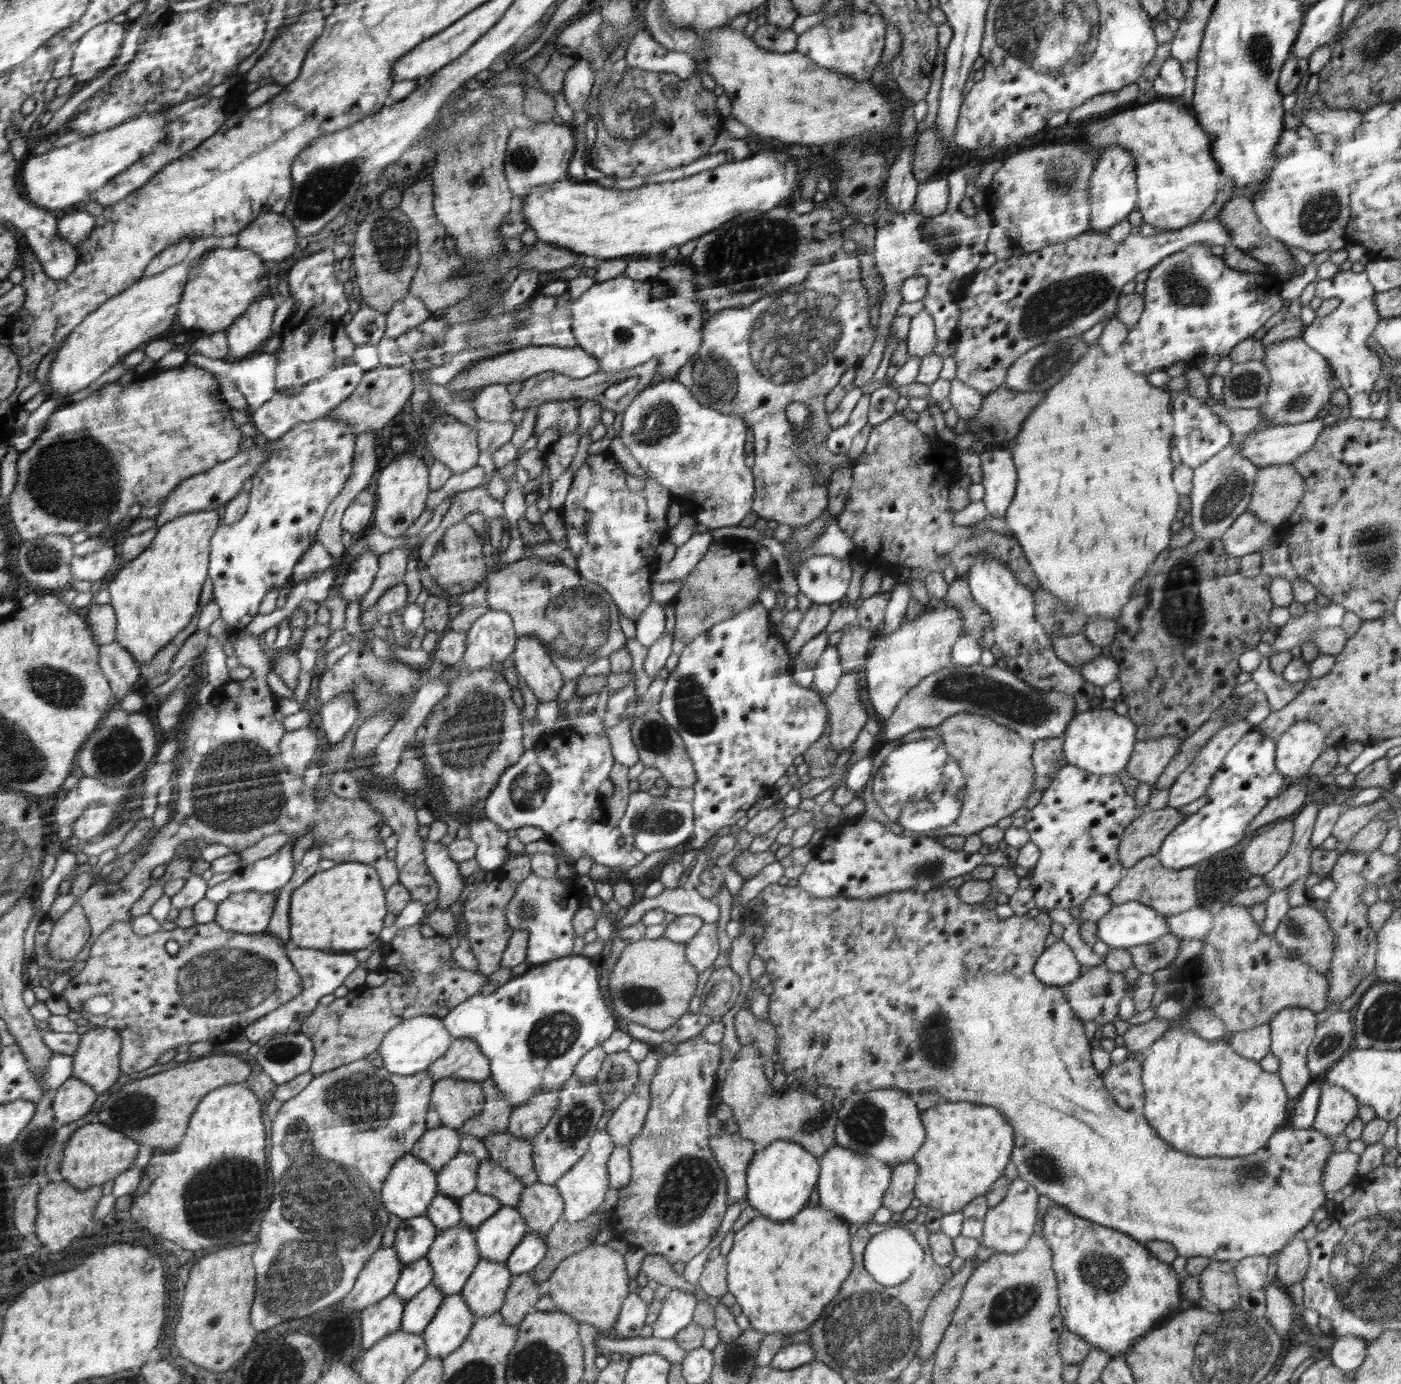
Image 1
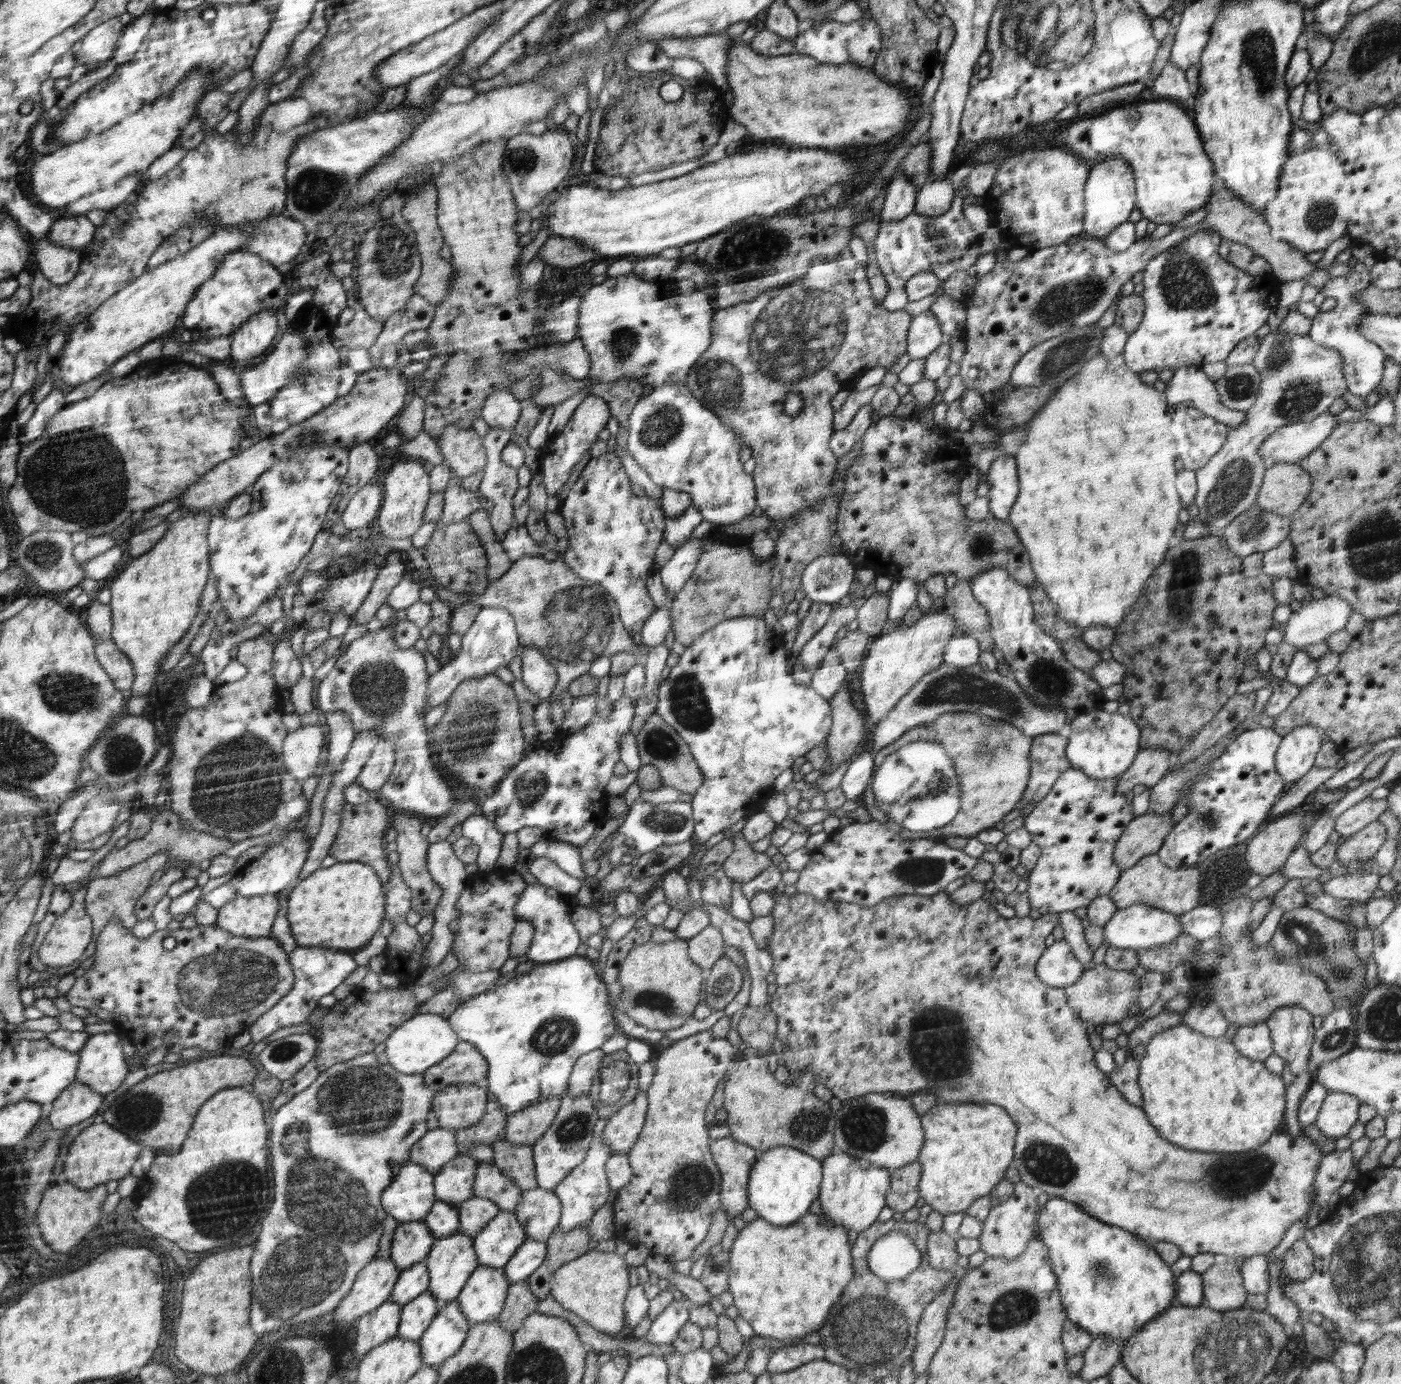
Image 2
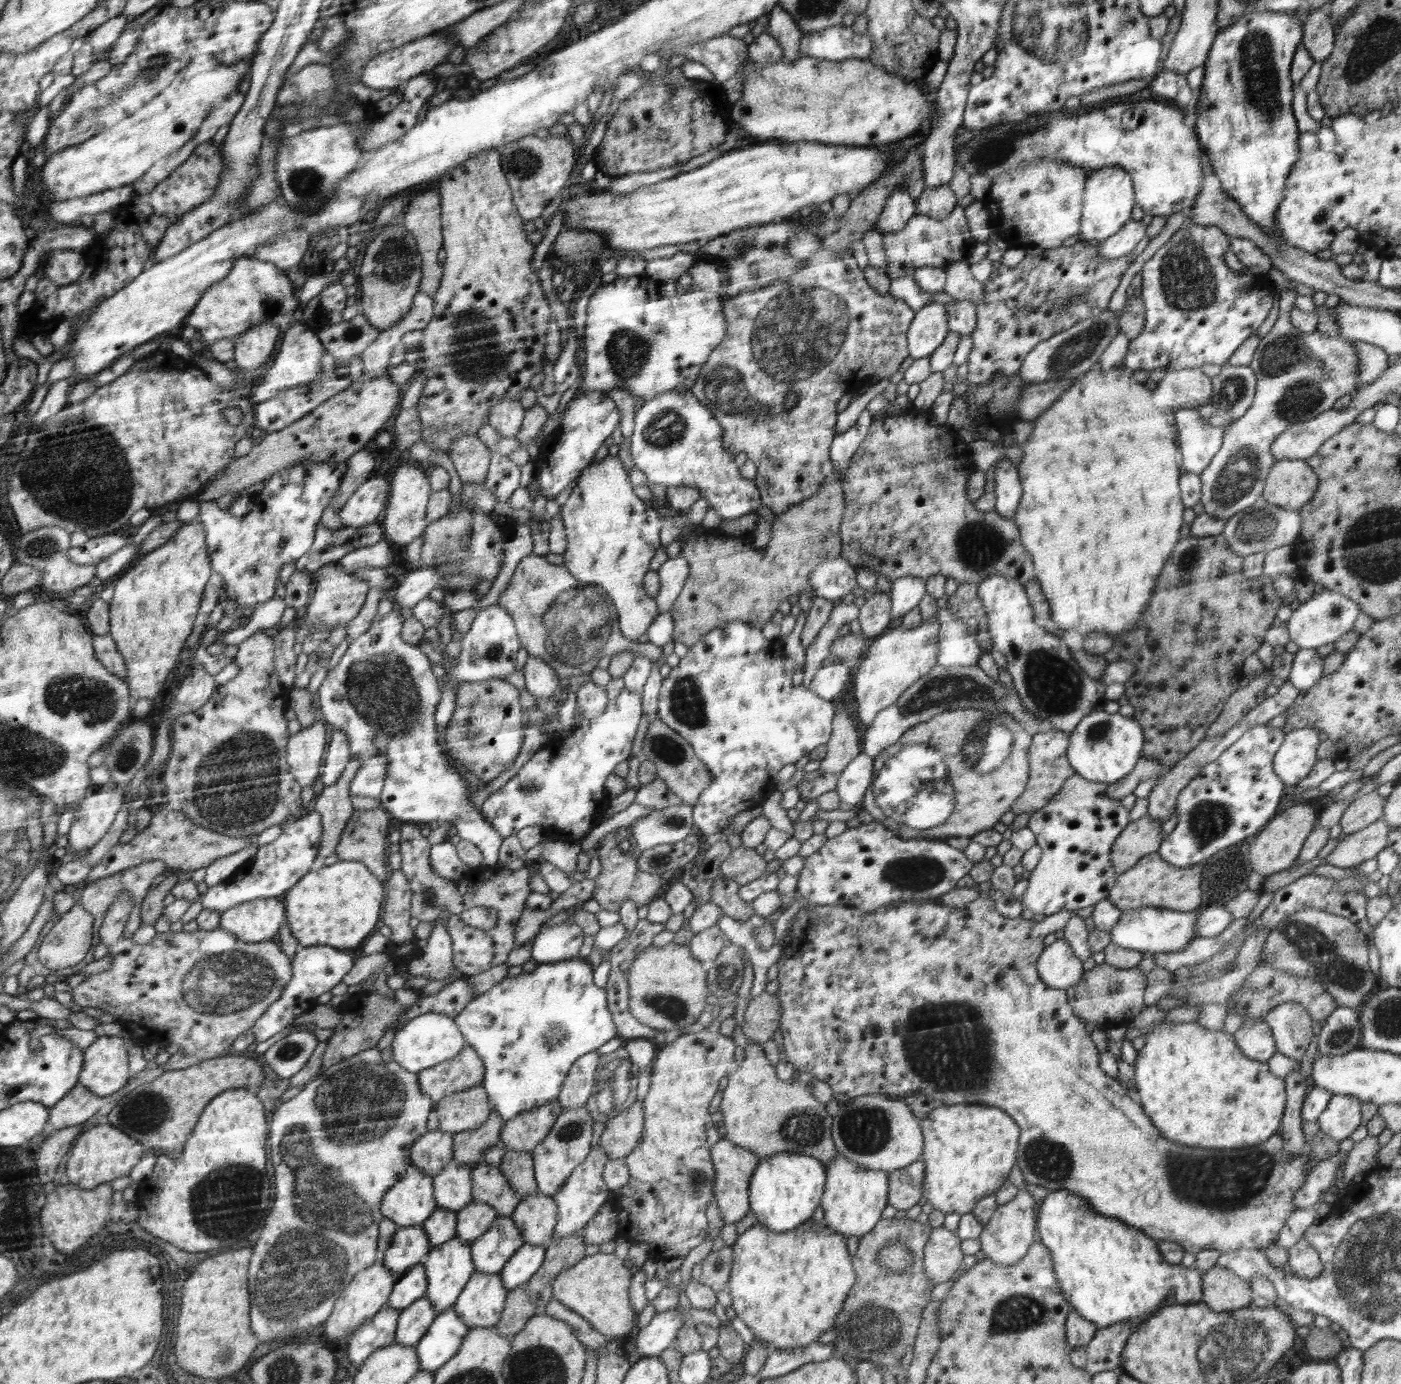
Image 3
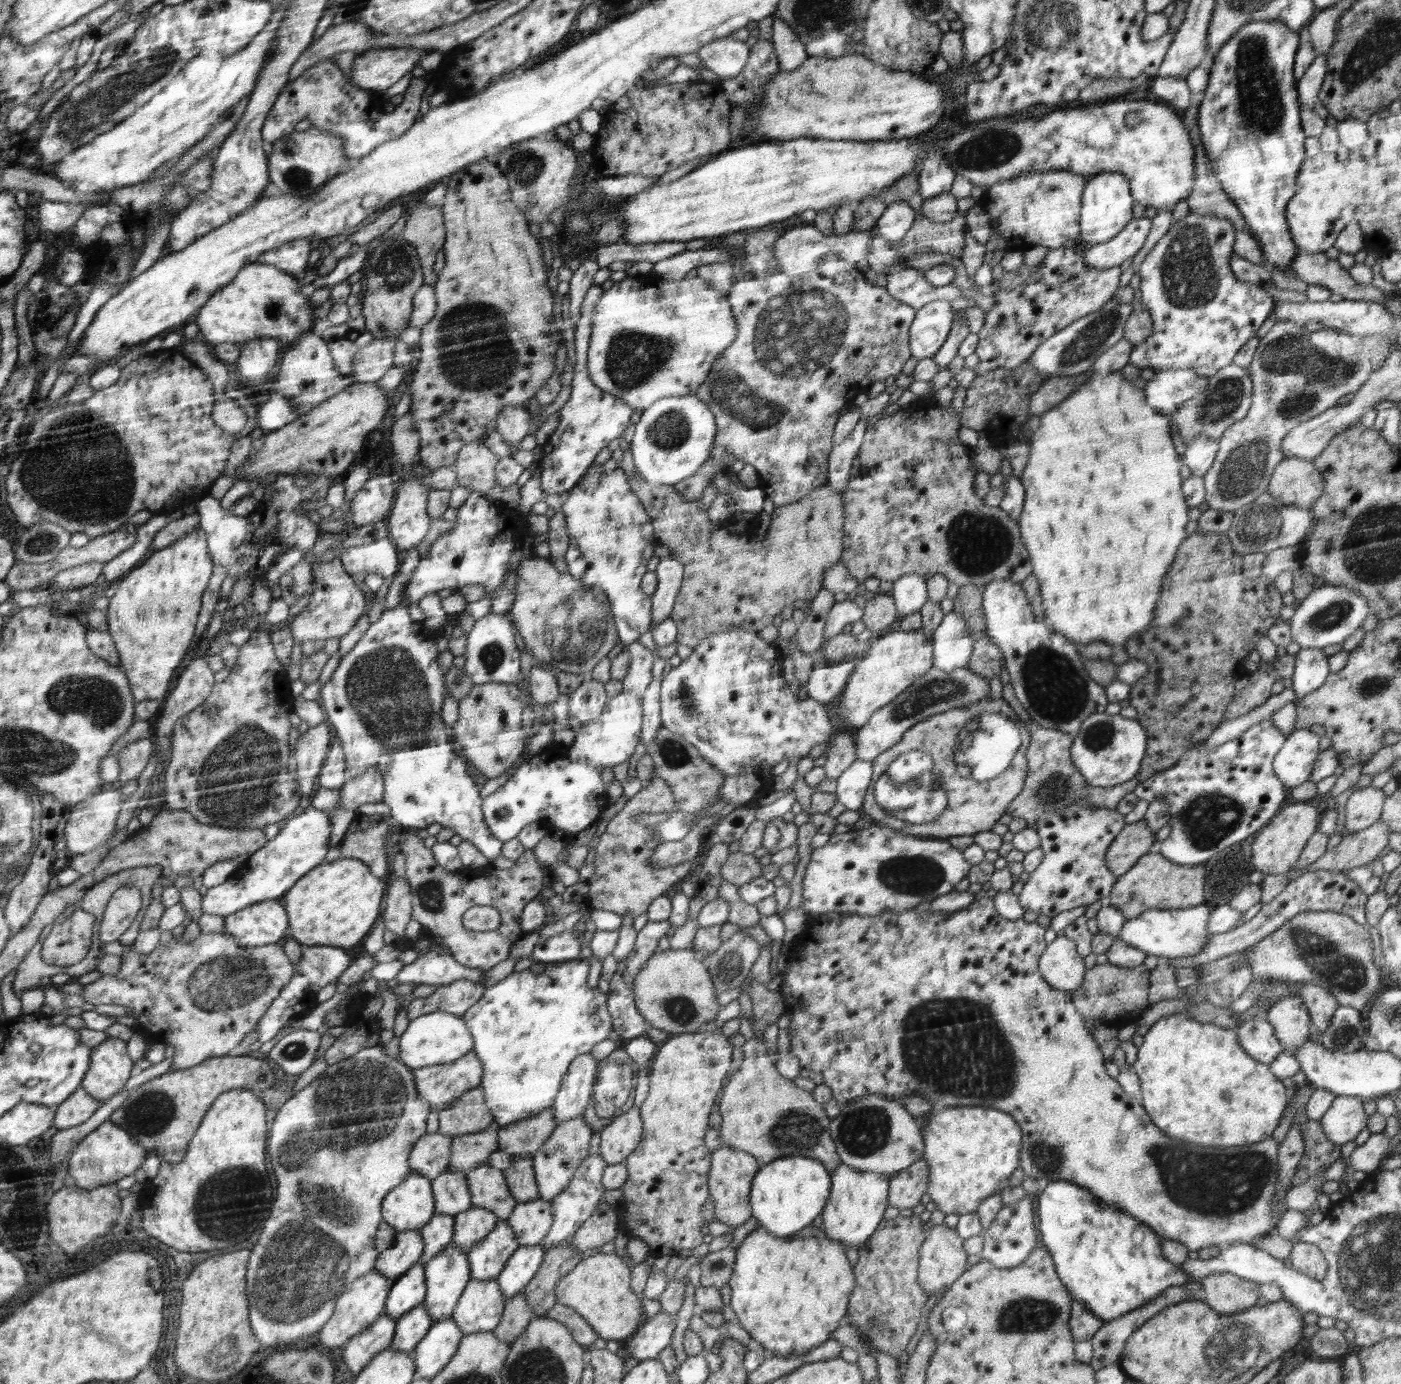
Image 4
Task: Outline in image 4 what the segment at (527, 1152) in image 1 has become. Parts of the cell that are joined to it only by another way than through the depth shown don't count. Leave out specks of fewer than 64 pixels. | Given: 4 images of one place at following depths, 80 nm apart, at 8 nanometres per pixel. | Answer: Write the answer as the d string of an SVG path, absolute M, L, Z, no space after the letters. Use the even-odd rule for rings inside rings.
M511 1155L511 1165L503 1173L506 1175L507 1186L518 1203L535 1201L539 1197L532 1156Z

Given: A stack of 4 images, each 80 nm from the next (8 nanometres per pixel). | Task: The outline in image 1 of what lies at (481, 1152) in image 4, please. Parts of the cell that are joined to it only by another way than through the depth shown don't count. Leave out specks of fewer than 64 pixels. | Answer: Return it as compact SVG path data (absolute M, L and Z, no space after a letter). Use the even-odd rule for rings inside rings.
M491 1077L482 1083L485 1097L483 1112L468 1120L460 1128L460 1138L474 1136L482 1139L502 1134L510 1128L510 1118L514 1107L505 1098L502 1091L494 1084Z

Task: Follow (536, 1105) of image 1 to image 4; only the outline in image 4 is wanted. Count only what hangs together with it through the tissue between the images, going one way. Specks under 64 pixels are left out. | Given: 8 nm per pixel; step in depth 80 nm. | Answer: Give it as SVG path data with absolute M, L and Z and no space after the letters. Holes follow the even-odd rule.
M551 1106L534 1117L500 1128L499 1149L509 1155L532 1156L547 1143L557 1125L555 1110Z

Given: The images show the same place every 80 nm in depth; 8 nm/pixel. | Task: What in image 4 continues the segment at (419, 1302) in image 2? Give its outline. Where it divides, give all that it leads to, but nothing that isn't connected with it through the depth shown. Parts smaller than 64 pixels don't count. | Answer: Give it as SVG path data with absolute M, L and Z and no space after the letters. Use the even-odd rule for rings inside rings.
M424 1304L418 1305L398 1320L395 1338L390 1348L412 1354L415 1346L424 1338L433 1323L434 1320L428 1314Z

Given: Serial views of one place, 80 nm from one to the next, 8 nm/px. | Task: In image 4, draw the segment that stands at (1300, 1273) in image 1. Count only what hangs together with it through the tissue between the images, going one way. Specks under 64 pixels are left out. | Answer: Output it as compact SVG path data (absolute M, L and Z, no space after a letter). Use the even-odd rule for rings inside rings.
M1296 1241L1289 1254L1290 1264L1310 1279L1320 1280L1328 1272L1328 1263L1323 1252L1312 1243Z

